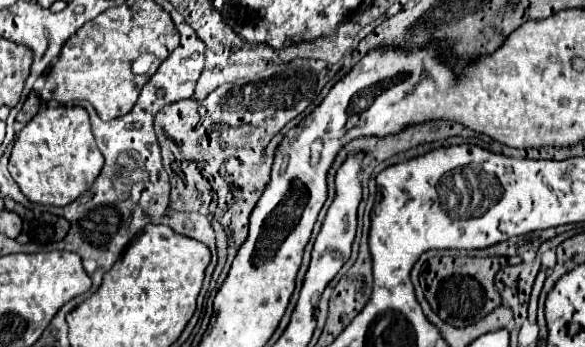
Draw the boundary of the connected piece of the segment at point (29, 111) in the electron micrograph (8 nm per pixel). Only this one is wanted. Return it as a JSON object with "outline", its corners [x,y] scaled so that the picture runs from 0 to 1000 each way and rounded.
{"outline":[[[55,259],[43,288],[36,320],[31,326],[27,346],[41,357],[48,354],[63,329],[67,294],[67,277]]]}

